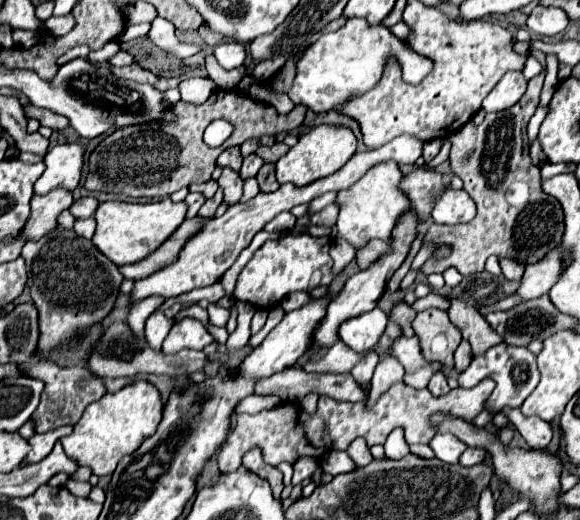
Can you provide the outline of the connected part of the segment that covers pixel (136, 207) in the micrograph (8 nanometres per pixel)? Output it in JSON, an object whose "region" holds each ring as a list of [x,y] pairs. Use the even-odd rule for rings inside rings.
{"region":[[[171,198],[147,204],[127,204],[111,200],[111,202],[101,202],[95,216],[97,216],[97,230],[93,236],[93,244],[105,256],[109,256],[111,262],[125,266],[147,258],[183,224],[187,216],[187,202],[173,202]]]}

